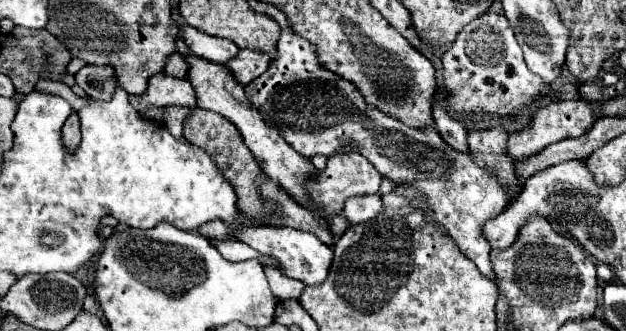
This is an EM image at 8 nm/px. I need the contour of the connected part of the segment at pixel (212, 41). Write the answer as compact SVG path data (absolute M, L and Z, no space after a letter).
M182 23L182 39L196 57L202 57L210 63L226 63L238 53L238 47L232 41L206 35L188 23Z

